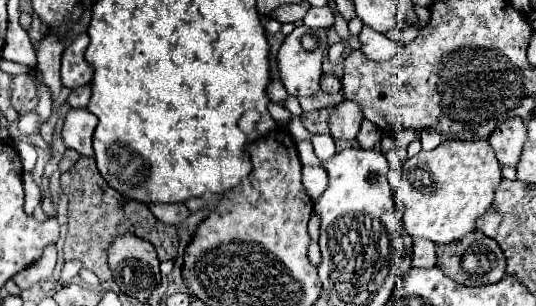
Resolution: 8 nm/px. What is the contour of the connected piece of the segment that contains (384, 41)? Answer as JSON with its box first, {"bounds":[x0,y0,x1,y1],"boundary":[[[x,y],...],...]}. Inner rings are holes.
{"bounds":[358,26,400,62],"boundary":[[[364,26],[358,34],[360,40],[360,50],[362,54],[366,54],[366,58],[374,60],[374,62],[386,62],[390,60],[394,54],[400,52],[400,44],[390,40],[386,34],[370,30],[368,26]]]}

